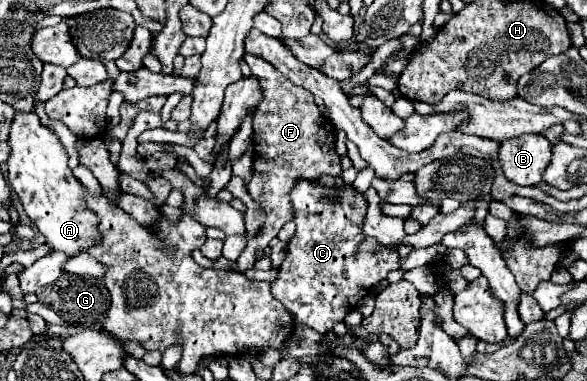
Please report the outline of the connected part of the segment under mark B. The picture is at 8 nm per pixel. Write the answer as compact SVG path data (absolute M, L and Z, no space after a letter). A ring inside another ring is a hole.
M519 135L499 147L501 169L515 185L537 185L549 159L551 143L543 135Z

